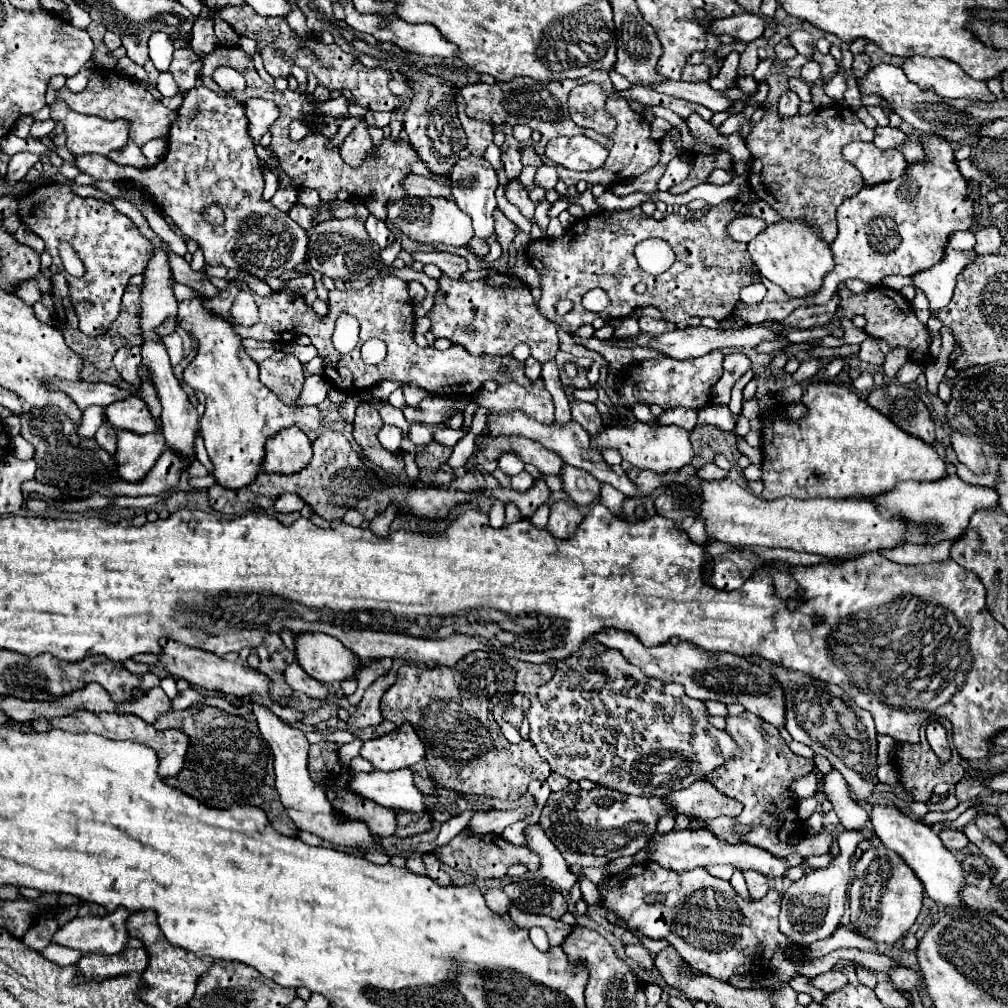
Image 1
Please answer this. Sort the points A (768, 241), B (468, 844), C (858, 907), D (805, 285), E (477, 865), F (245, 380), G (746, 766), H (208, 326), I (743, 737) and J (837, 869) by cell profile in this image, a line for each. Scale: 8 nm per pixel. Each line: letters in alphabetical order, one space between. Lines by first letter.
A D
B E
C
F H
G I
J

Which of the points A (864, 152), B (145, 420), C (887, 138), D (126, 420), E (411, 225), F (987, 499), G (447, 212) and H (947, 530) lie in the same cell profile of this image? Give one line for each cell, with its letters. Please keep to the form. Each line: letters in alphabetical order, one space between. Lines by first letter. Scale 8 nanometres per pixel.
A
B D
C
E G
F H

